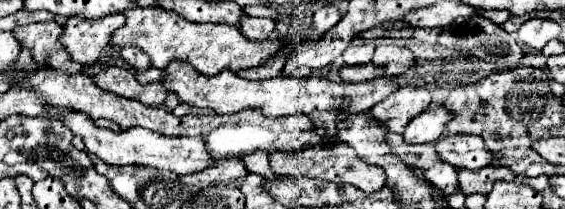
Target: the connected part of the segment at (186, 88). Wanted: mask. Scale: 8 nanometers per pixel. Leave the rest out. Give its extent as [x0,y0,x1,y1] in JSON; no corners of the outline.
[162,61,398,135]

